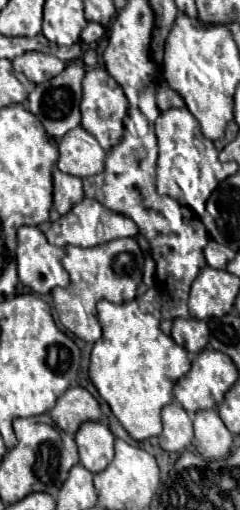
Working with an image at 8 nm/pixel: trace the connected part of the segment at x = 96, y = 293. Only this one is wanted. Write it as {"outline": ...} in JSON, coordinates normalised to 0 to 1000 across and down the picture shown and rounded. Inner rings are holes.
{"outline":[[[546,465],[479,469],[379,488],[288,480],[271,484],[271,504],[254,520],[296,539],[296,555],[271,567],[229,563],[213,571],[221,602],[246,614],[246,629],[329,665],[396,673],[421,661],[421,641],[404,637],[404,610],[396,610],[404,590],[446,586],[463,594],[521,594],[563,586],[571,563],[596,543],[596,496],[571,473]]]}

